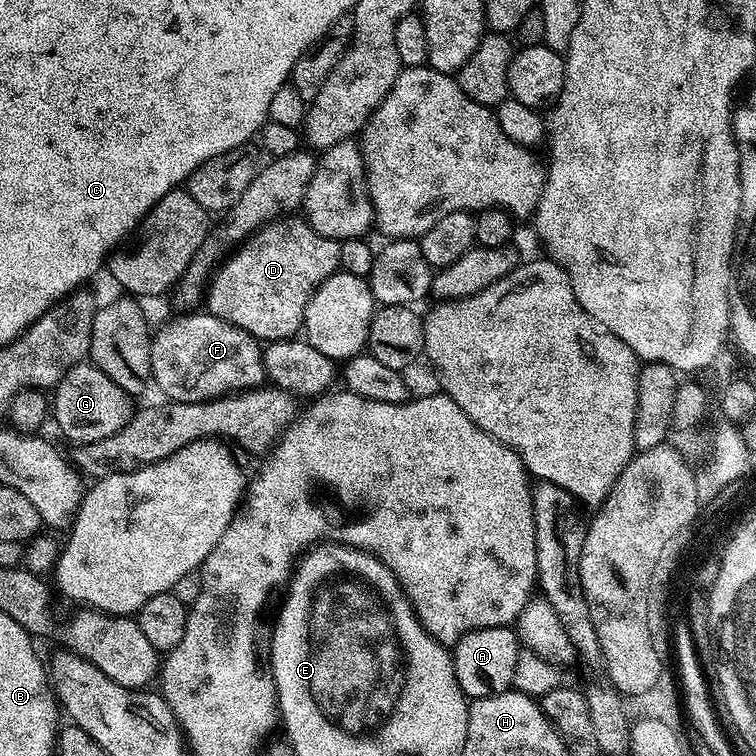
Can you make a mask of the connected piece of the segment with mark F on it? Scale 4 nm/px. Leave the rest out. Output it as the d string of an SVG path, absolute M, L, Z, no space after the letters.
M184 314L178 320L172 320L164 324L160 329L155 329L152 337L152 380L165 392L169 401L178 402L202 402L203 400L215 400L217 396L226 396L256 389L265 383L264 353L261 341L248 332L243 332L238 326L226 322L222 318L211 314L204 316L192 316L196 314Z

